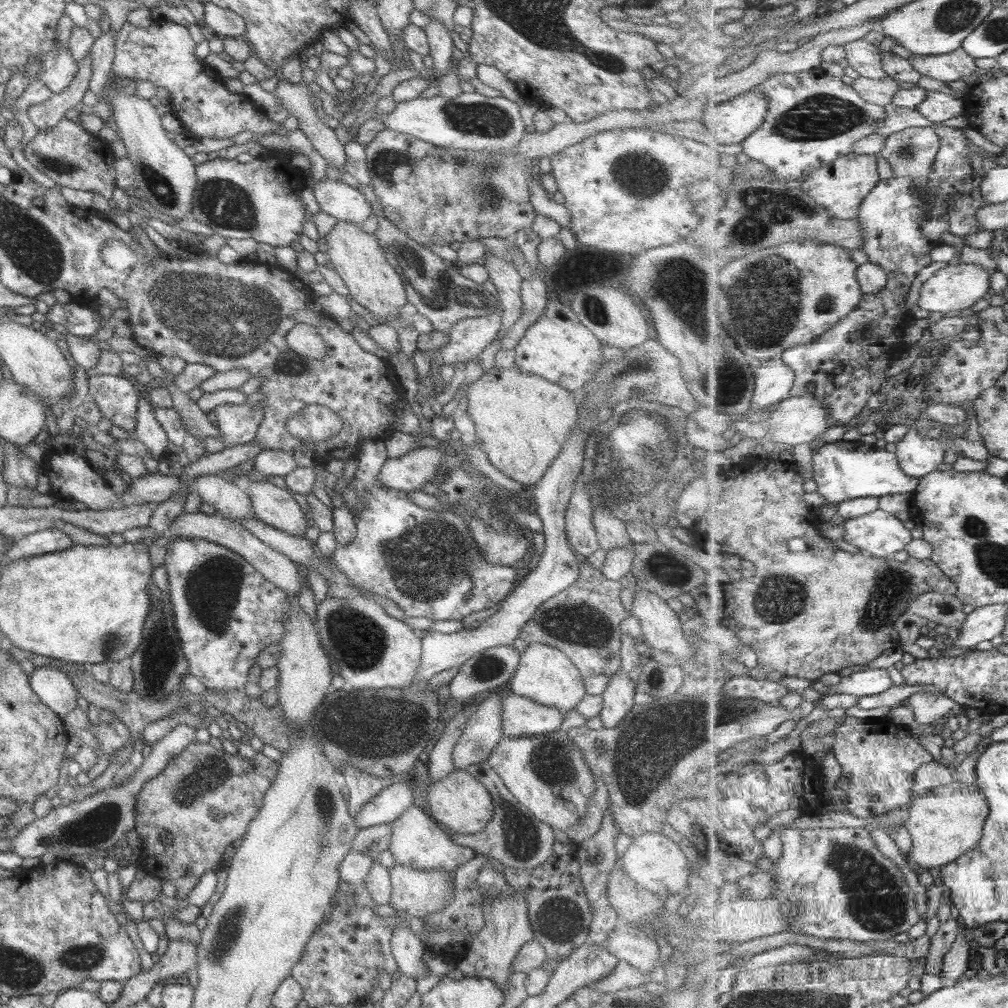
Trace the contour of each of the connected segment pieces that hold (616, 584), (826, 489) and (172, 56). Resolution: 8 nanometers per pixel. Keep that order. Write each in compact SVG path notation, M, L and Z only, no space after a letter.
M587 562L580 563L578 578L567 588L542 602L520 628L518 637L527 644L545 644L560 650L582 678L607 675L620 667L619 622L628 616L619 601L620 581L604 577Z
M838 440L834 443L822 443L815 445L811 452L813 480L817 484L817 492L825 498L827 504L841 504L846 500L860 499L861 497L879 497L894 494L913 493L920 478L909 476L908 473L901 468L896 451L876 448L874 445L866 445L861 441L842 441Z
M163 18L153 19L146 28L130 25L125 22L123 28L114 36L114 58L110 73L112 78L129 78L129 80L146 80L157 88L165 88L169 94L171 114L180 122L185 133L194 141L200 138L232 138L238 132L251 132L254 136L277 133L280 124L269 120L264 113L259 114L253 104L243 98L243 94L231 93L225 89L223 79L203 61L195 59L195 41L187 32L187 27L166 21Z

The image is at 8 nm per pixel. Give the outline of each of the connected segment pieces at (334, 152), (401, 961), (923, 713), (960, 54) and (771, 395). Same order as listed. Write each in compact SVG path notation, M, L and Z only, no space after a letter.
M320 67L315 70L305 68L302 72L302 78L300 78L298 83L288 83L287 80L279 77L277 84L271 92L288 114L297 119L298 129L307 137L307 140L309 140L315 152L317 152L321 158L324 158L328 166L333 166L333 168L336 166L338 167L336 169L340 170L345 160L343 145L336 140L334 129L325 126L321 119L317 117L317 112L312 105L312 93L309 91L308 84L314 81L317 71L327 72L327 70Z
M396 926L390 938L390 951L396 962L396 970L414 981L428 976L429 972L423 963L423 953L427 949L424 943L409 928Z
M928 690L916 692L908 698L907 704L914 710L915 718L924 726L948 716L957 716L966 710L966 706L953 700L947 694L935 694Z
M962 49L939 56L913 54L910 62L922 75L943 82L953 82L953 80L968 82L978 67L977 60Z
M780 358L764 361L754 368L753 376L755 390L751 411L754 413L787 400L796 381L796 372Z

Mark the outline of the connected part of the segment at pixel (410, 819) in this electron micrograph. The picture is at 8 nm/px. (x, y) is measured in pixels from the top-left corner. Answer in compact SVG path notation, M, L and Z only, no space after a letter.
M411 805L395 818L390 826L390 841L386 848L394 858L394 864L413 868L417 872L433 872L443 870L447 876L453 875L460 864L467 862L477 855L474 850L453 844L444 828L435 823L427 812Z

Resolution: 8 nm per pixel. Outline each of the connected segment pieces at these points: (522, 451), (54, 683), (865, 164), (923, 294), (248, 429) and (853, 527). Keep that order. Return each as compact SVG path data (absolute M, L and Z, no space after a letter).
M515 364L511 368L488 370L481 378L471 382L467 386L467 407L464 412L473 421L476 444L485 452L491 466L525 488L533 486L543 476L546 467L559 454L578 418L573 393L540 376L526 375Z
M51 666L35 667L28 681L37 698L59 718L76 707L78 692L63 671Z
M877 155L850 156L827 163L813 172L801 187L817 204L831 211L833 216L843 219L855 219L859 216L862 202L869 193L880 183L877 172Z
M958 264L948 266L937 271L930 279L925 281L920 290L918 306L923 310L947 314L947 312L961 312L977 304L979 300L986 299L991 292L989 272L981 266Z
M221 404L211 410L216 418L216 427L219 431L221 442L225 447L245 444L255 436L257 427L262 419L261 408L257 404Z
M880 508L859 518L846 519L843 526L845 542L880 559L891 559L895 552L906 550L918 534L905 528L905 524L893 513Z

